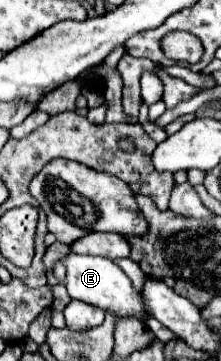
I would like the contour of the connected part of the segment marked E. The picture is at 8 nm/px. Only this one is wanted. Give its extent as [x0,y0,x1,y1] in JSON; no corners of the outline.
[58,253,146,319]

